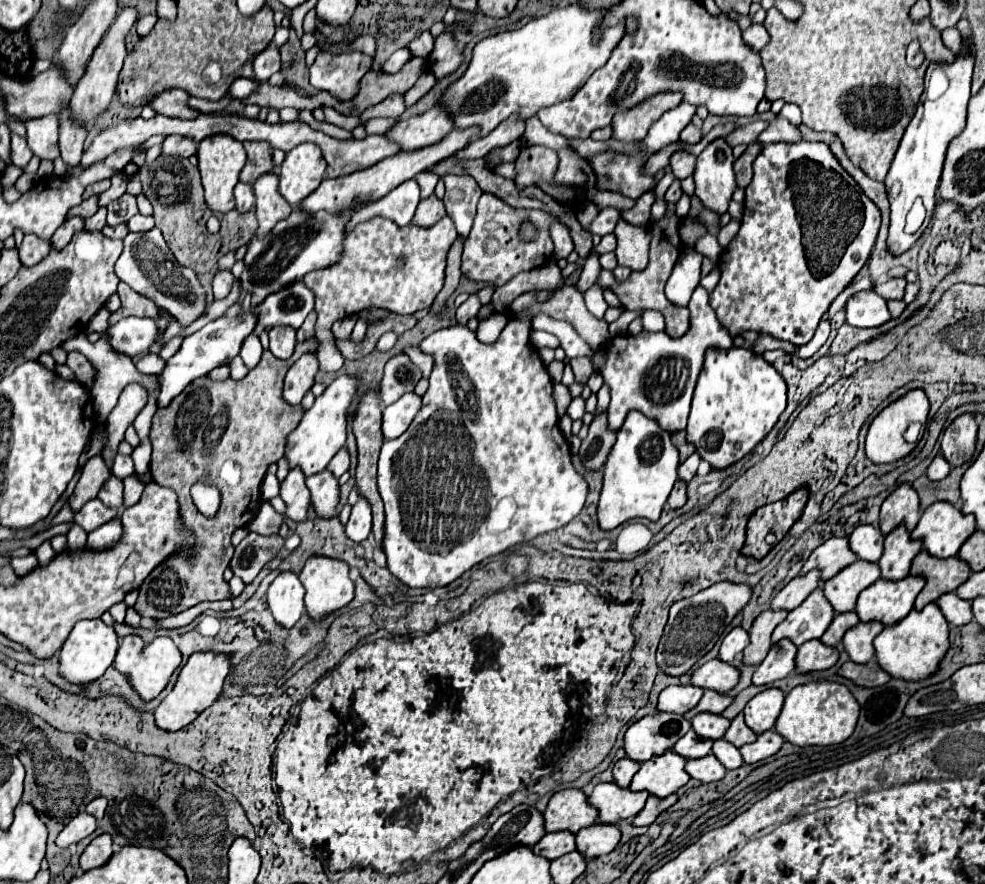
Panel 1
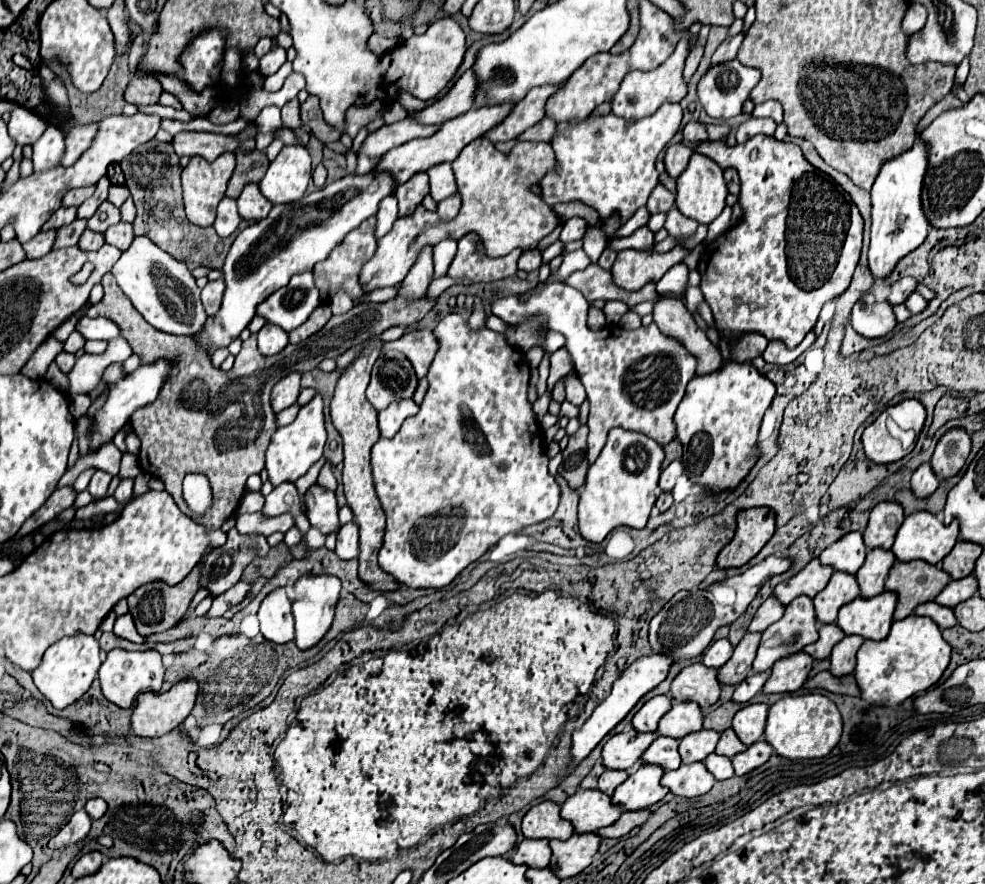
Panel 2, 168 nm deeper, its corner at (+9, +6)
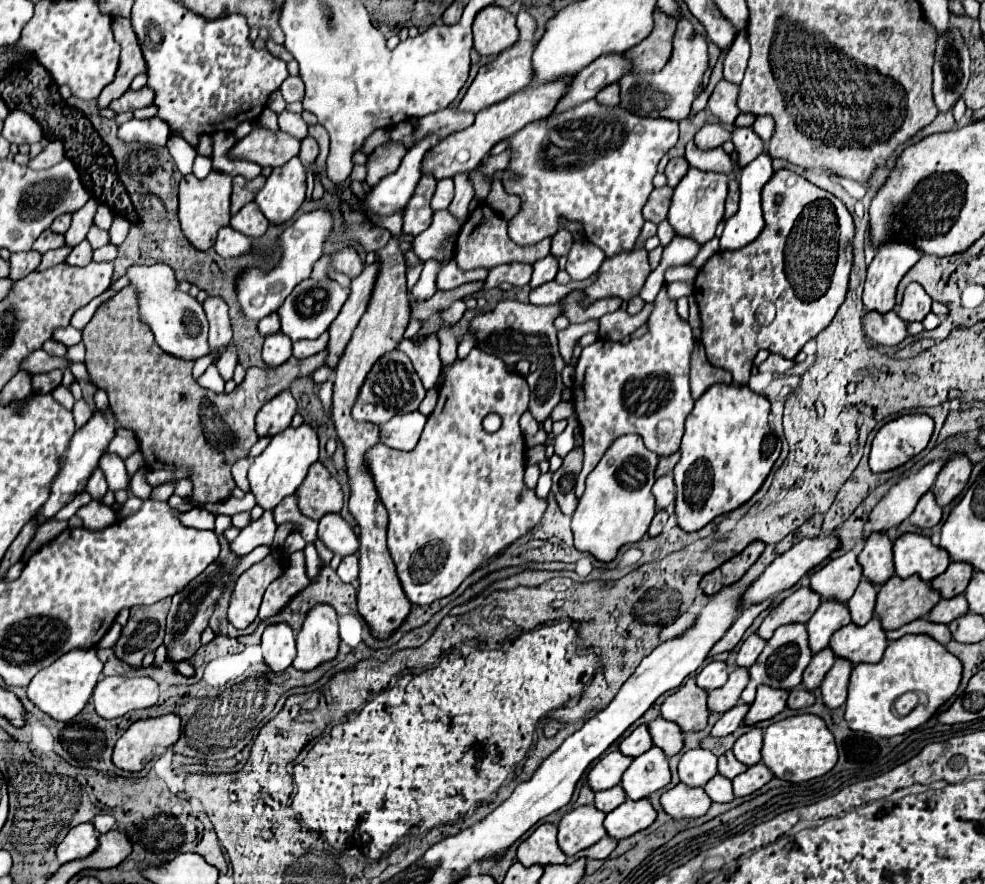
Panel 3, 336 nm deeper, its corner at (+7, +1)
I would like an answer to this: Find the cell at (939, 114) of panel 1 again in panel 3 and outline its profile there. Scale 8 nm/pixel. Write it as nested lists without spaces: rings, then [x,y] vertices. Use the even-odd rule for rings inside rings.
[[[892,242],[876,252],[876,258],[868,266],[868,276],[864,284],[864,310],[886,314],[894,308],[896,288],[902,276],[920,260],[920,252],[916,248],[908,248],[908,244]]]

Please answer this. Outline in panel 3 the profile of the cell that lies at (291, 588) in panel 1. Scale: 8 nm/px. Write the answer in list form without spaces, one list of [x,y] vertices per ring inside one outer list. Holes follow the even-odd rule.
[[[286,624],[268,626],[262,636],[264,664],[270,672],[284,672],[296,656],[296,636]]]

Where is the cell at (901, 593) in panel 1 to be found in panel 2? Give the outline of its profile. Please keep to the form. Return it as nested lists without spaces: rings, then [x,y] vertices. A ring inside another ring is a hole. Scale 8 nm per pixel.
[[[882,591],[870,599],[856,597],[846,603],[838,613],[838,625],[844,633],[862,635],[864,639],[884,639],[890,631],[894,609],[896,609],[896,593]]]

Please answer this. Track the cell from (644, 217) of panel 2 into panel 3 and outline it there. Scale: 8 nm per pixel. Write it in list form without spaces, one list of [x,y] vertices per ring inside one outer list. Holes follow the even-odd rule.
[[[598,272],[594,273],[586,280],[580,282],[570,281],[566,285],[558,284],[555,280],[553,280],[552,282],[548,282],[534,290],[531,290],[529,293],[529,300],[535,305],[551,305],[558,303],[572,290],[583,289],[594,283],[597,276]]]

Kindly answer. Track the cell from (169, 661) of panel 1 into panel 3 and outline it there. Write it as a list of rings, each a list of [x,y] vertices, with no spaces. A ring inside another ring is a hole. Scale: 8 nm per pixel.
[[[108,676],[96,684],[92,694],[94,710],[100,718],[112,720],[132,710],[150,708],[158,702],[158,684],[150,678]]]

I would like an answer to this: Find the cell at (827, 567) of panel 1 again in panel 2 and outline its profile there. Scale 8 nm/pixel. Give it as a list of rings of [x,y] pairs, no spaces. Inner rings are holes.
[[[814,557],[804,569],[800,569],[790,581],[782,581],[776,585],[774,595],[778,597],[780,603],[788,605],[792,599],[796,599],[798,595],[810,595],[814,597],[818,591],[822,591],[822,587],[826,587],[826,583],[830,581],[834,569],[826,567],[820,563],[818,557]]]

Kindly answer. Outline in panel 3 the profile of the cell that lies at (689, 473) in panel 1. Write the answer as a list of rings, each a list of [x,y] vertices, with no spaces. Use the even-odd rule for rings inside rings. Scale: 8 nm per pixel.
[[[672,474],[658,478],[654,488],[652,488],[652,494],[656,498],[656,508],[666,510],[674,502],[674,496],[676,496],[676,486],[674,486],[674,480],[672,480]]]

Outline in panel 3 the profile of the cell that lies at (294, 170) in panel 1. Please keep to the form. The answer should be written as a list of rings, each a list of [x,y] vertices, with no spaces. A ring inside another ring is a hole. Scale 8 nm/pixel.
[[[300,158],[290,160],[284,168],[274,168],[264,188],[256,196],[256,204],[270,224],[282,226],[294,218],[306,196],[306,170]]]

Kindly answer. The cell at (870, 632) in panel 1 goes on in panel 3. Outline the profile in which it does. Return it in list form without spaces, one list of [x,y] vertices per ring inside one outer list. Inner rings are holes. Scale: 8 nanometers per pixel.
[[[836,660],[834,666],[830,668],[828,676],[820,686],[826,708],[834,710],[846,702],[846,686],[850,680],[850,670],[852,670],[852,664],[840,664],[840,660]]]

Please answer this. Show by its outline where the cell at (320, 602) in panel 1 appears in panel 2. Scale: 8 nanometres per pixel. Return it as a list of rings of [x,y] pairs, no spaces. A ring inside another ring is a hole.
[[[306,573],[296,579],[294,593],[296,593],[296,599],[292,603],[292,615],[296,619],[296,645],[300,649],[308,649],[316,645],[332,625],[336,603],[340,597],[340,579],[328,573],[320,573],[320,575]]]

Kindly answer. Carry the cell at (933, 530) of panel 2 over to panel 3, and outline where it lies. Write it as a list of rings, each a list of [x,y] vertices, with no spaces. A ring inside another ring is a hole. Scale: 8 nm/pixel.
[[[904,534],[894,542],[894,570],[900,578],[920,576],[920,580],[930,582],[932,578],[940,576],[950,560],[948,554],[934,546],[930,538],[920,534]]]

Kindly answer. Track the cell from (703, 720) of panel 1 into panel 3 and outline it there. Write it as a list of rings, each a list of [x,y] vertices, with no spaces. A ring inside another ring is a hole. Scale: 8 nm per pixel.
[[[694,748],[688,750],[678,764],[678,776],[680,782],[686,784],[688,788],[698,788],[704,786],[712,776],[716,776],[716,756],[710,750],[704,748]]]

